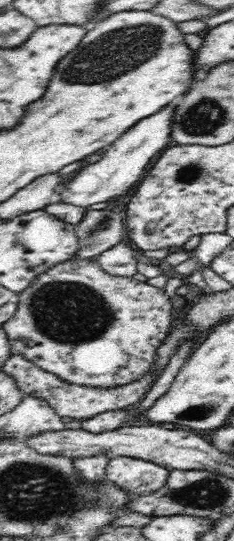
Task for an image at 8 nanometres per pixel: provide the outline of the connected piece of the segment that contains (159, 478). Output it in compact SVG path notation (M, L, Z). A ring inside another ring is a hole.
M112 456L105 479L133 495L148 495L164 487L170 469L126 456Z

